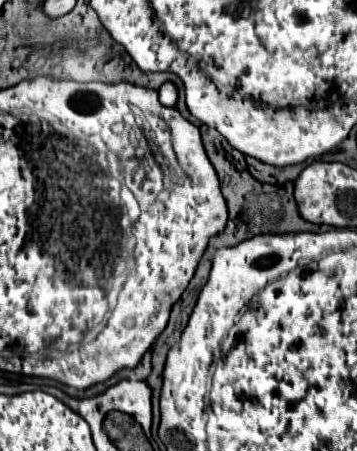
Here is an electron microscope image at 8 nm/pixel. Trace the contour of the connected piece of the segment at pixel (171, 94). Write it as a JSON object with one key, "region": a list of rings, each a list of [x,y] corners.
{"region":[[[166,82],[160,86],[158,90],[160,94],[160,104],[162,106],[174,106],[176,104],[176,98],[178,98],[178,92],[176,92],[176,86],[172,82]]]}

